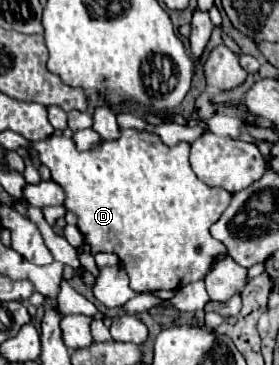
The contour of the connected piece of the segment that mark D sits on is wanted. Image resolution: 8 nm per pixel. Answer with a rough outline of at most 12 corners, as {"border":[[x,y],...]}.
{"border":[[189,142],[31,148],[135,292],[203,280],[229,206]]}

